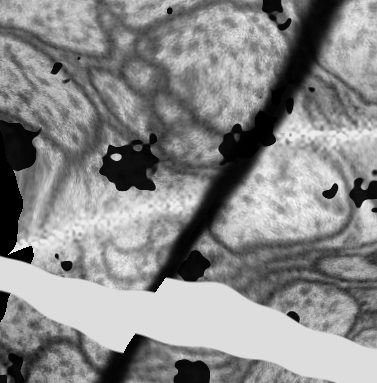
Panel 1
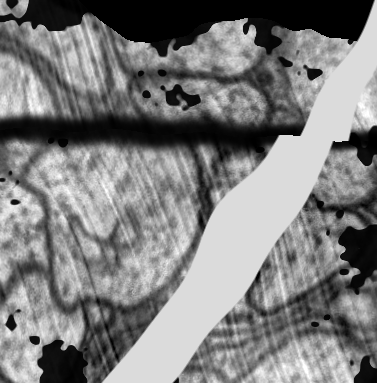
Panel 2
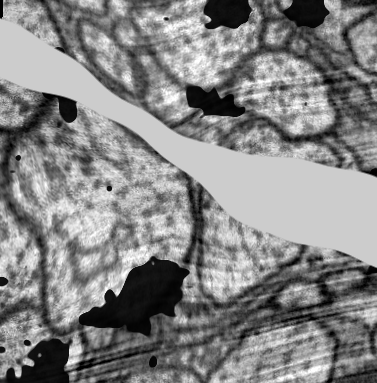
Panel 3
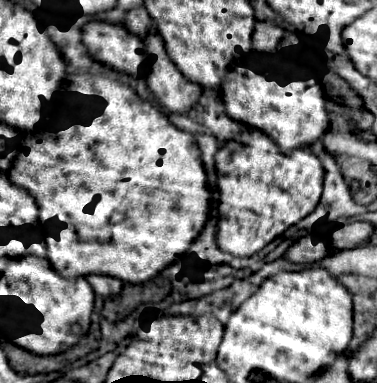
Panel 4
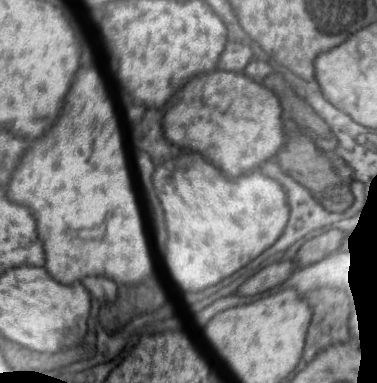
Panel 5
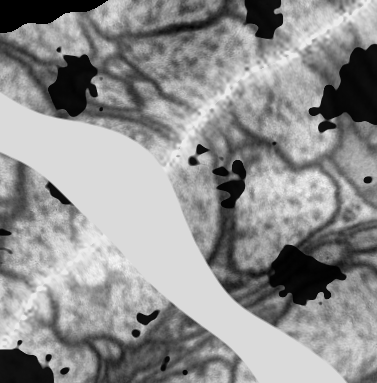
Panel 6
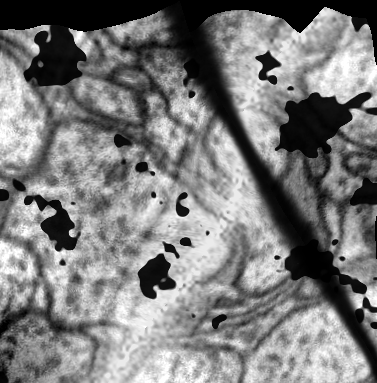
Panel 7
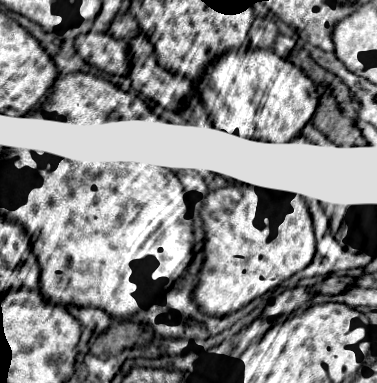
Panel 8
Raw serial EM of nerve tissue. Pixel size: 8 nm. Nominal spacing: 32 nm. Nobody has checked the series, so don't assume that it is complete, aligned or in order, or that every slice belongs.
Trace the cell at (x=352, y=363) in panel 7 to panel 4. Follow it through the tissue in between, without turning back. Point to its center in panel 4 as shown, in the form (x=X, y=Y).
(x=297, y=321)

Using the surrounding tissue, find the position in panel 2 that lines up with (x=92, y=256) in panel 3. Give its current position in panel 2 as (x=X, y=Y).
(x=92, y=243)

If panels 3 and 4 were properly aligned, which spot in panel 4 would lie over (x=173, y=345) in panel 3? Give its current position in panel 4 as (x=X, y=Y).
(x=187, y=295)

